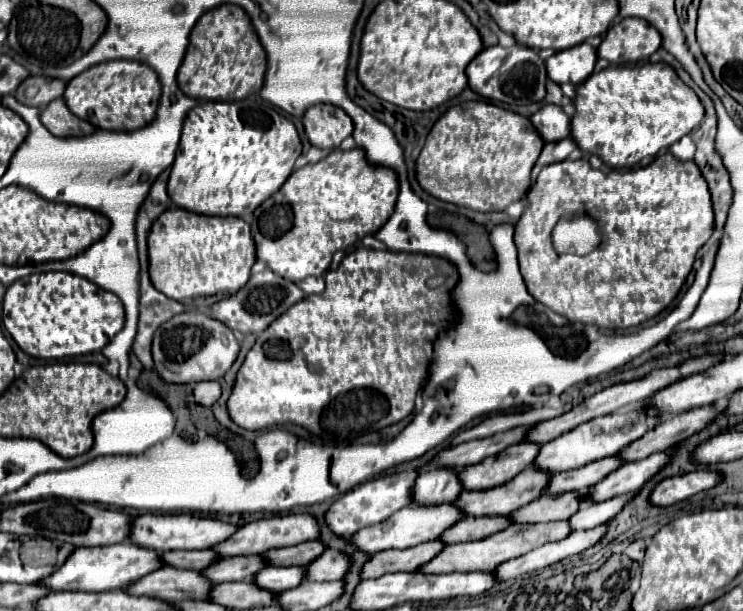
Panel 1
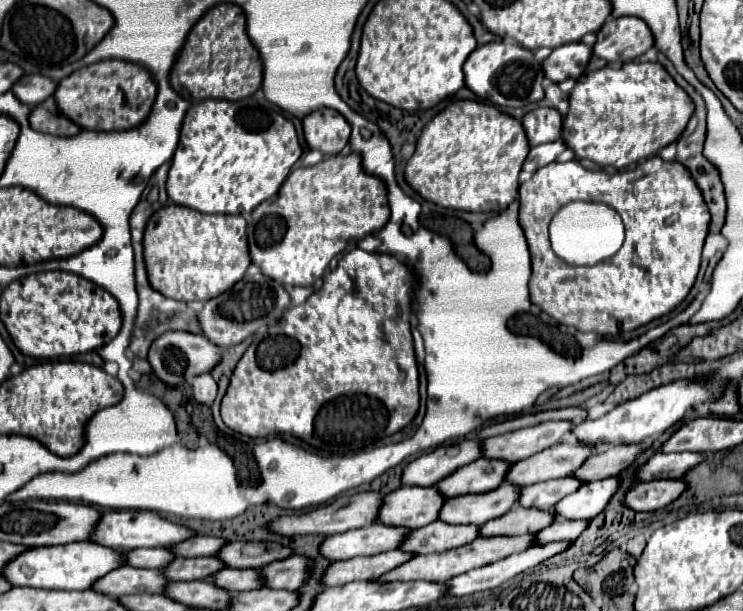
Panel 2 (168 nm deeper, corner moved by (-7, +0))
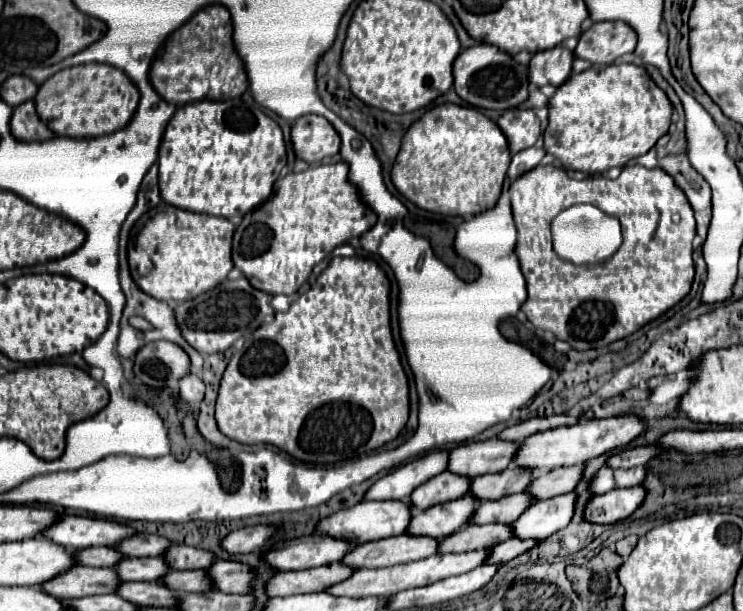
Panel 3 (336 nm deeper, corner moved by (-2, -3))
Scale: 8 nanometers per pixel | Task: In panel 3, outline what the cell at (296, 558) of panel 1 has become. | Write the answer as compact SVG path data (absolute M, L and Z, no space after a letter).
M175 545L171 547L165 557L167 565L171 569L205 569L211 567L215 563L215 555L211 551L205 549L197 549L197 547L187 547L187 545Z

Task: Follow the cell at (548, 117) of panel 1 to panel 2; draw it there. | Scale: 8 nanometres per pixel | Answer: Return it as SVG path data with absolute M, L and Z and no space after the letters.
M534 108L522 120L530 146L554 142L562 136L562 116L554 108Z

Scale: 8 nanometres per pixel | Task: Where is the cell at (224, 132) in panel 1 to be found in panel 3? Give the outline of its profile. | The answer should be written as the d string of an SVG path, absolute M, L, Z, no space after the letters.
M251 93L229 101L193 101L181 105L171 117L161 149L159 149L159 187L161 197L173 207L185 207L217 217L243 217L249 209L265 203L271 193L281 169L287 165L287 145L281 127L263 113Z

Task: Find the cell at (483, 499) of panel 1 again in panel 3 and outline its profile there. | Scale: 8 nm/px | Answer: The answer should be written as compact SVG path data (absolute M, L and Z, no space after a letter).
M465 495L455 501L433 505L411 519L407 533L443 539L447 535L453 535L453 531L467 527L471 523L471 517L477 505L479 505L479 499L473 499L473 495Z

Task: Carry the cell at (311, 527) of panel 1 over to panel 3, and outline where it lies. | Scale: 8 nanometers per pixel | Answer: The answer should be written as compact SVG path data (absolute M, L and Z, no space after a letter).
M139 533L131 539L121 541L119 545L115 545L115 549L125 553L127 557L159 557L161 551L165 551L165 547L171 547L171 545L173 543L161 535Z

